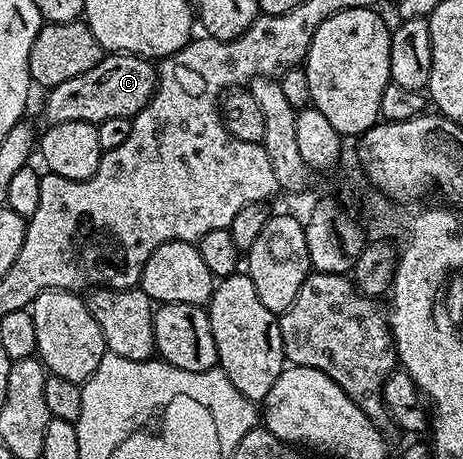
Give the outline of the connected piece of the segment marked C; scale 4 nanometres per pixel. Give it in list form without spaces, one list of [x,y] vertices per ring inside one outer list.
[[[107,53],[95,66],[64,84],[49,87],[46,98],[46,122],[93,122],[112,120],[115,116],[133,119],[152,100],[158,86],[155,63],[138,54]]]

